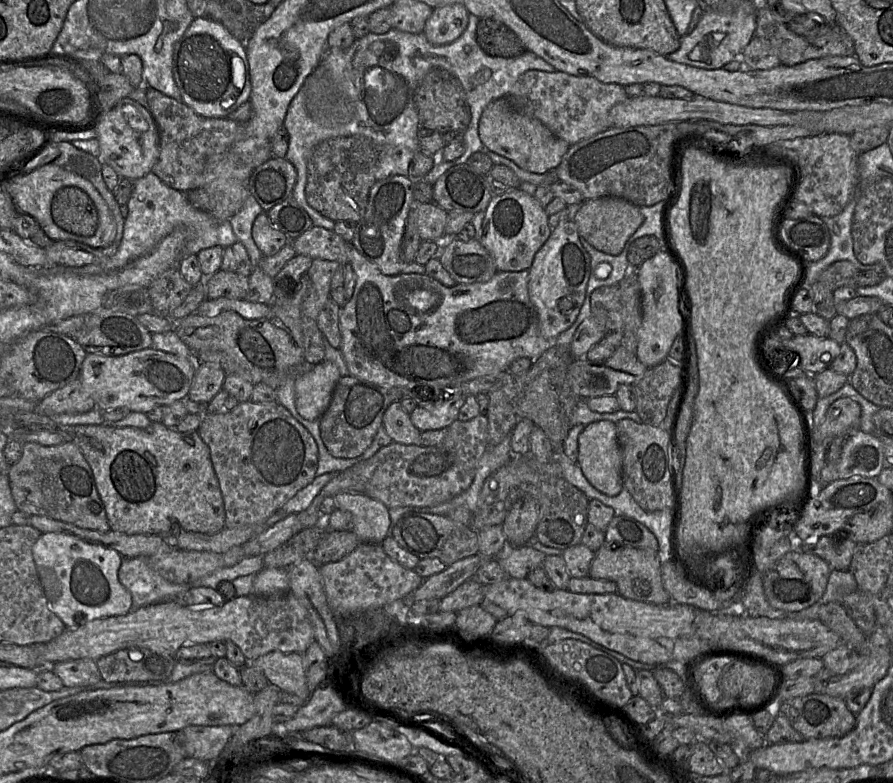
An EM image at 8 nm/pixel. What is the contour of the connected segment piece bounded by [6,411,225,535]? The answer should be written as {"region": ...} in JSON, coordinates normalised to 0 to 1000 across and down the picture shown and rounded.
{"region":[[[18,525],[8,535],[11,558],[56,550],[83,564],[101,594],[123,677],[140,682],[187,683],[194,677],[228,682],[252,673],[252,650],[235,573],[222,550],[199,552],[181,539],[162,547],[68,543],[41,526]]]}

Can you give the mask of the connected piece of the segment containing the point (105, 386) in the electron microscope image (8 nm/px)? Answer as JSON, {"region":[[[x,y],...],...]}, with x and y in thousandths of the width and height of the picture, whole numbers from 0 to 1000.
{"region":[[[165,444],[138,455],[99,451],[92,464],[90,487],[94,499],[112,525],[142,521],[165,529],[176,519],[187,519],[209,507],[219,475],[217,460]]]}

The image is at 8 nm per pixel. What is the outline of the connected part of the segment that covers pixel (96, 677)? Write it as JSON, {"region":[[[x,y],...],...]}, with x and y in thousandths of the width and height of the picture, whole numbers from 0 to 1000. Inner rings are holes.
{"region":[[[101,842],[63,845],[55,853],[67,866],[72,877],[102,876],[114,868],[108,844]]]}

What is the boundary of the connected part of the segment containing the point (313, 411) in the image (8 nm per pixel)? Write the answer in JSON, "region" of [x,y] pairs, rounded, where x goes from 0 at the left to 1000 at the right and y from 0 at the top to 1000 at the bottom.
{"region":[[[363,460],[330,484],[330,517],[346,538],[359,535],[366,524],[382,478],[372,462]]]}

